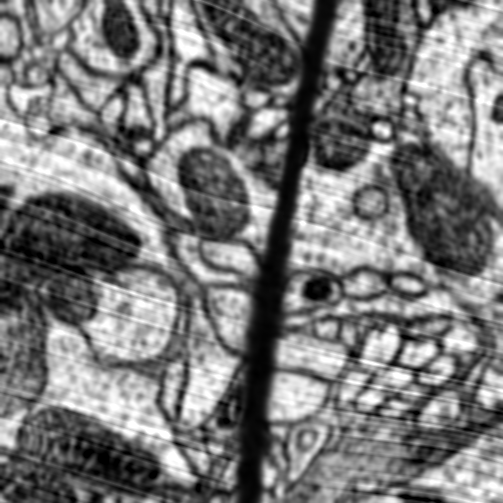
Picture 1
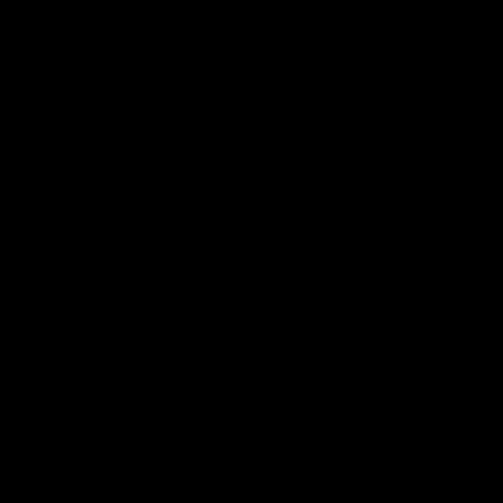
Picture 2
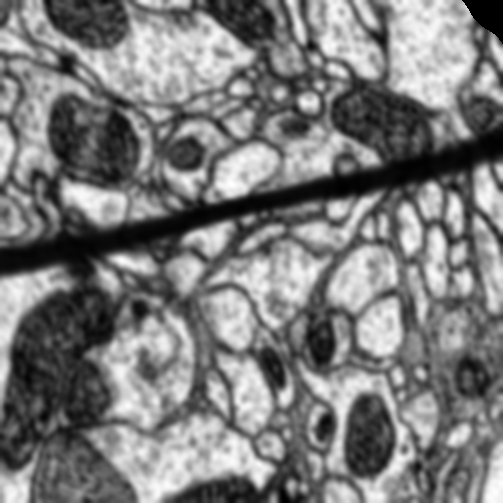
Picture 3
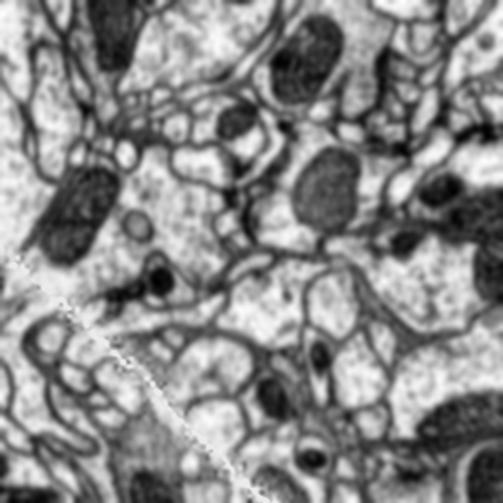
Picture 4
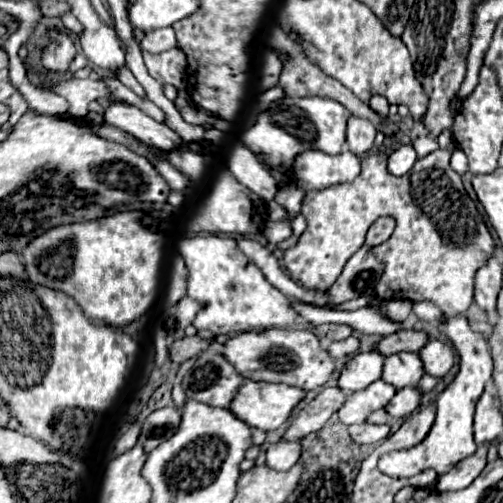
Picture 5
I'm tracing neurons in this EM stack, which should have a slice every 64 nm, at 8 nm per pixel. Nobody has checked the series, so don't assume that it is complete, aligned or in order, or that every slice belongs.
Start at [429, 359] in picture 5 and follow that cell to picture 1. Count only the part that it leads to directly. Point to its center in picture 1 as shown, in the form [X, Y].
[460, 341]

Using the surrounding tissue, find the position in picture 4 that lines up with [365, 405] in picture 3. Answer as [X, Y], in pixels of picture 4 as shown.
[264, 480]

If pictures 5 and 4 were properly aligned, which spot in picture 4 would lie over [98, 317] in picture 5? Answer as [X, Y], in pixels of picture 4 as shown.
[455, 326]

